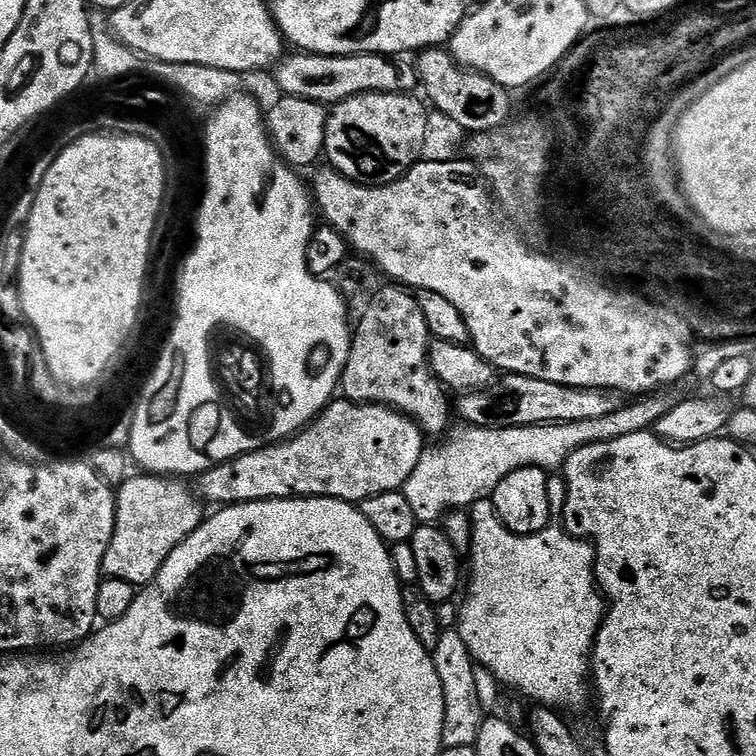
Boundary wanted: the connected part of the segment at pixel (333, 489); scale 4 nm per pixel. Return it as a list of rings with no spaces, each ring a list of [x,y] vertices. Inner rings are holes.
[[[336,398],[295,436],[253,452],[243,452],[200,473],[198,492],[209,505],[216,504],[212,506],[249,504],[255,500],[290,500],[293,496],[329,496],[335,500],[359,502],[374,498],[374,494],[401,491],[414,466],[418,466],[418,458],[422,458],[425,447],[426,437],[419,426],[395,408],[387,408],[385,404],[356,404],[352,400]]]

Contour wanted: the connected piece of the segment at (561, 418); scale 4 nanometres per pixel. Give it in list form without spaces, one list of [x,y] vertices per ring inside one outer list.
[[[504,374],[490,387],[478,392],[466,392],[457,397],[454,408],[465,425],[474,428],[517,428],[539,424],[582,422],[582,418],[602,418],[625,407],[625,397],[618,392],[595,388],[571,388],[558,382],[546,382],[533,376]]]

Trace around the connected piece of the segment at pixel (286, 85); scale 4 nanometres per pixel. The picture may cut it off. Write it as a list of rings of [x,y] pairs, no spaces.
[[[315,54],[285,55],[274,69],[276,84],[286,96],[313,100],[325,106],[342,103],[356,95],[371,92],[415,93],[418,88],[416,69],[411,63],[390,56],[358,54],[357,56],[317,56]]]

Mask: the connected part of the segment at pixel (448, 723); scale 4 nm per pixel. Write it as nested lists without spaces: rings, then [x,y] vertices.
[[[443,629],[438,644],[431,651],[434,668],[438,672],[439,682],[443,686],[443,696],[446,702],[446,714],[443,715],[442,742],[445,748],[473,747],[477,740],[481,722],[486,718],[486,712],[478,700],[476,689],[476,663],[462,641],[459,629]]]

